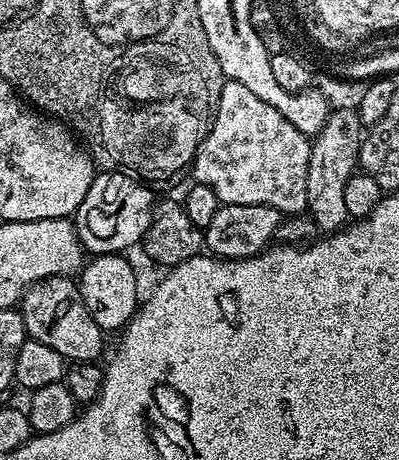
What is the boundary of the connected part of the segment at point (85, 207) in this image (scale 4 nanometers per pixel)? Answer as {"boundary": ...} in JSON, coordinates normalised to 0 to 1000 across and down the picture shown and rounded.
{"boundary":[[[248,372],[228,391],[213,433],[188,452],[183,487],[198,524],[221,552],[308,550],[326,533],[346,535],[378,491],[378,420],[366,400],[346,402],[336,383],[308,372]]]}

